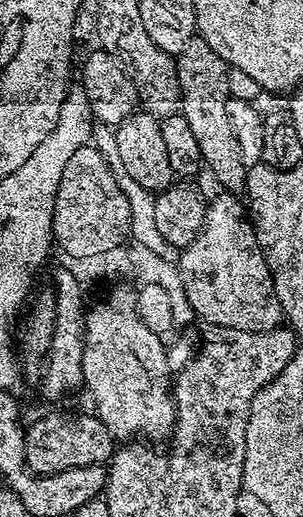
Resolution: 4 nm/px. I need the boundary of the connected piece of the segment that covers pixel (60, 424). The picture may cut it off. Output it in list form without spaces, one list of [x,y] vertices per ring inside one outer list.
[[[55,411],[37,420],[24,432],[24,449],[27,468],[37,475],[58,473],[73,467],[98,465],[110,462],[117,441],[111,429],[97,415],[83,413],[73,417]]]

